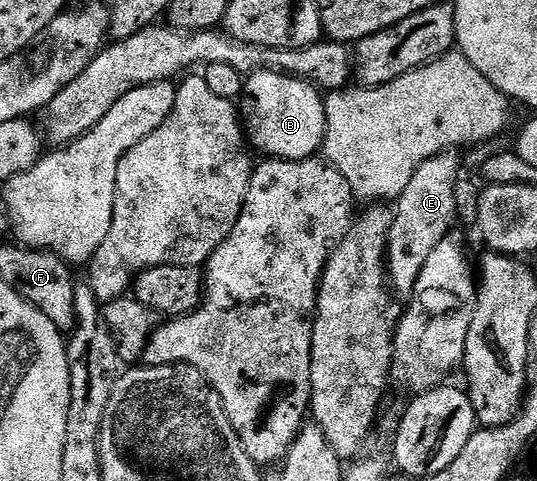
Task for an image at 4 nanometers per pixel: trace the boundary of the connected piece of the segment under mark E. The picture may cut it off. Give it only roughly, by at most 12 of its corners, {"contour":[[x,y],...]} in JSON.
{"contour":[[460,155],[423,162],[391,212],[383,260],[412,293],[457,216]]}

